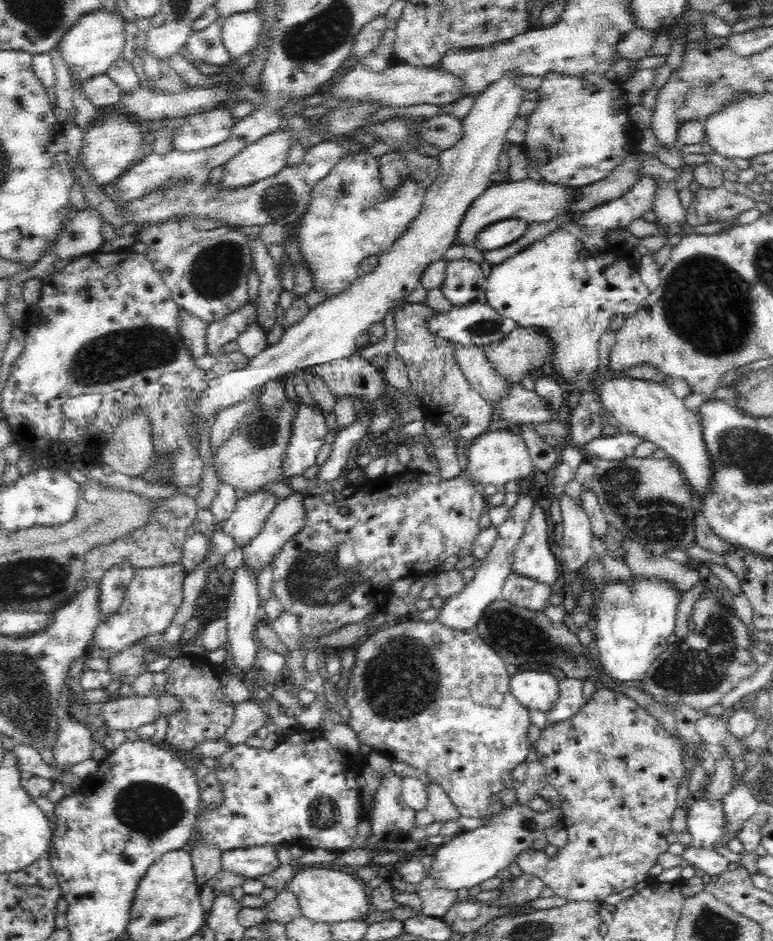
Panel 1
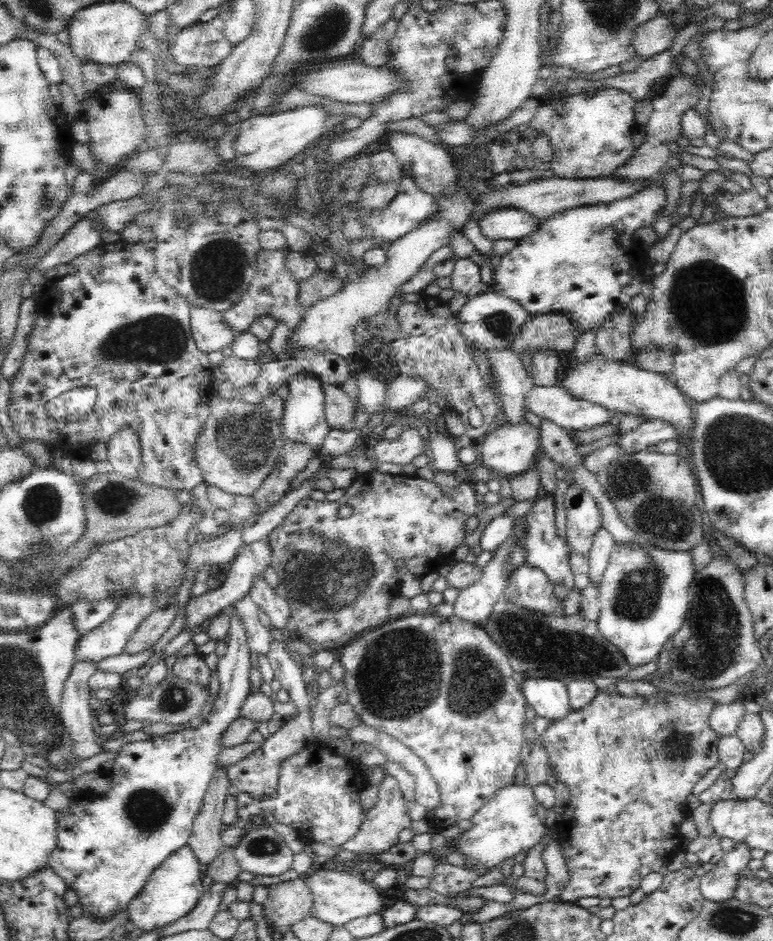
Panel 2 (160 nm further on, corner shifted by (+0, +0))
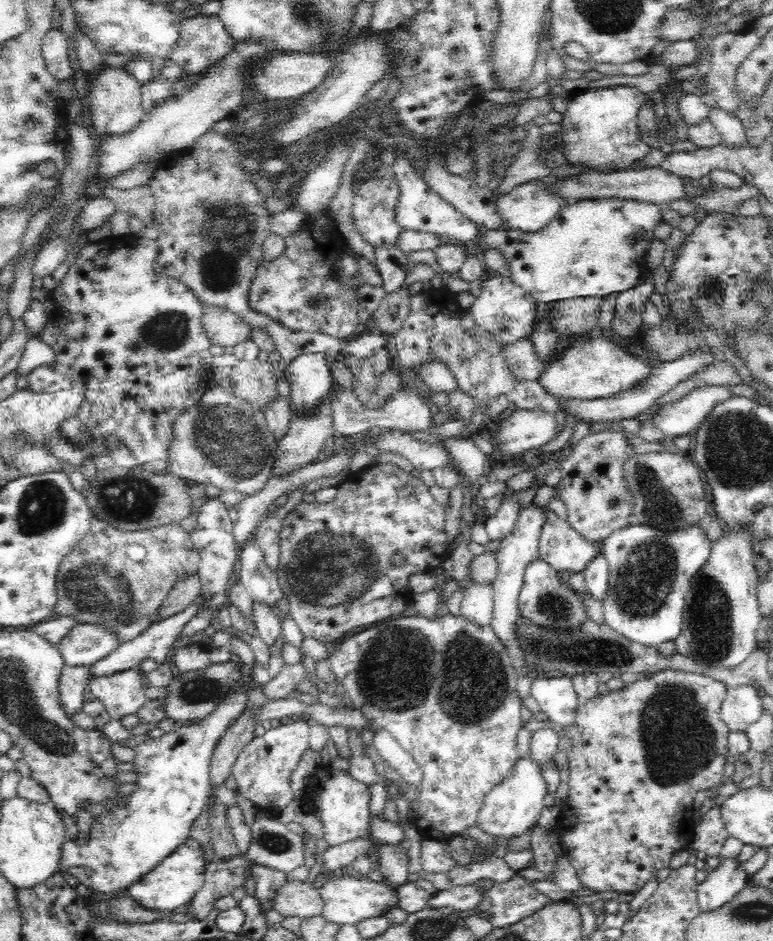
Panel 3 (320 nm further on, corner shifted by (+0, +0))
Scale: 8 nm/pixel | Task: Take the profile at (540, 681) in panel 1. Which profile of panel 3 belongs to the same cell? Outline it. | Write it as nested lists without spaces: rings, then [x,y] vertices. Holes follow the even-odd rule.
[[[539,676],[532,680],[530,694],[550,721],[563,727],[574,724],[580,704],[578,704],[578,693],[574,689],[571,678]]]

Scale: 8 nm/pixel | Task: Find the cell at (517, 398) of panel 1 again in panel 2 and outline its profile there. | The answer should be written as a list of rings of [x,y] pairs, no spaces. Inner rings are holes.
[[[534,385],[526,392],[525,408],[567,431],[584,430],[610,423],[618,411],[572,396],[564,387]]]

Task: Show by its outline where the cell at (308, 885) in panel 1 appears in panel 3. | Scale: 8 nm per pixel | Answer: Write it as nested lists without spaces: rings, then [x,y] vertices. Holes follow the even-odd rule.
[[[351,871],[336,873],[317,883],[324,899],[323,917],[342,925],[355,925],[372,916],[384,915],[390,908],[398,907],[397,890],[382,881],[372,881],[366,876],[355,875]]]

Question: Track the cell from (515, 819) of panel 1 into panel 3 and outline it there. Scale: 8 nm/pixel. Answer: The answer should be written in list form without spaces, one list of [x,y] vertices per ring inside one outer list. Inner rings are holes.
[[[532,757],[522,758],[515,762],[512,776],[497,784],[484,798],[480,808],[478,826],[482,831],[501,840],[520,836],[529,828],[536,827],[538,818],[544,810],[544,798],[548,794],[546,782],[542,777],[544,766],[538,765]]]

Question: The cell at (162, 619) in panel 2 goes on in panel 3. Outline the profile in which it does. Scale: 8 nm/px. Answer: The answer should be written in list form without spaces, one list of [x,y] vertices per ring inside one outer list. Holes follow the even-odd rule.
[[[196,573],[179,580],[179,582],[176,582],[176,586],[172,588],[164,604],[162,604],[158,618],[154,620],[154,623],[160,622],[162,619],[168,618],[174,613],[182,612],[182,610],[194,603],[200,594],[201,580]]]

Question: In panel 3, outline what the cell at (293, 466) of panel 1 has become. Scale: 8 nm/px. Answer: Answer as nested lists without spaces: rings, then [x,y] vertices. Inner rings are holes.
[[[324,352],[299,354],[286,367],[291,409],[307,413],[330,394],[333,378],[328,357]]]

